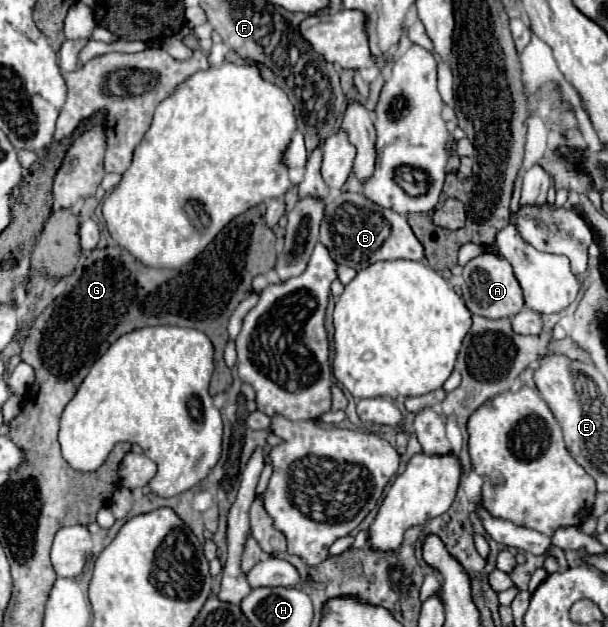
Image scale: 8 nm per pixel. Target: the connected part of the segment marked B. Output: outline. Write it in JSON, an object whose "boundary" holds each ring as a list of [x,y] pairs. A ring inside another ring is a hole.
{"boundary":[[[336,192],[326,202],[324,220],[320,226],[320,240],[330,250],[332,258],[338,264],[352,266],[356,270],[368,268],[374,262],[380,260],[396,260],[396,258],[408,258],[408,260],[422,260],[424,248],[414,236],[408,220],[388,208],[382,208],[368,200],[364,194],[356,192]]]}

